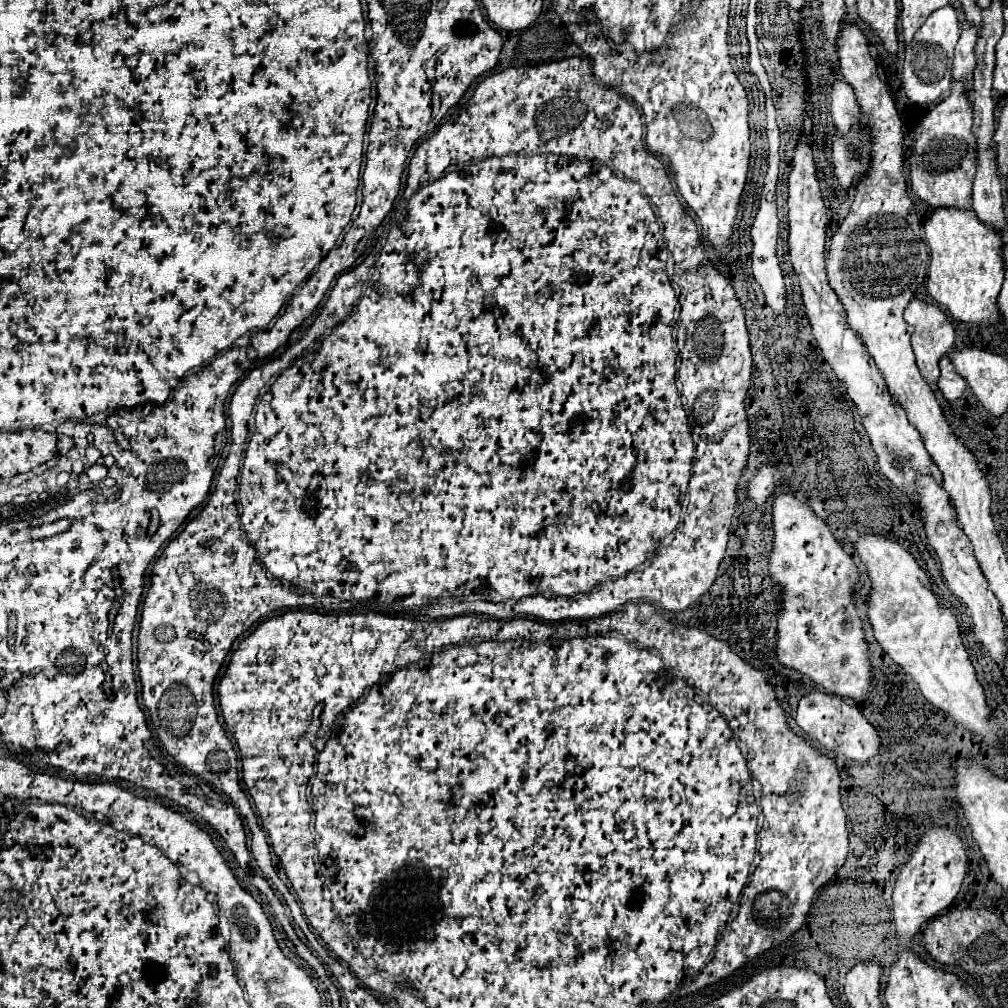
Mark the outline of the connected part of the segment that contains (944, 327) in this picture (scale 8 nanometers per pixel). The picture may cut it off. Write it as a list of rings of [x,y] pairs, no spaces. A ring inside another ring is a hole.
[[[910,300],[904,310],[904,320],[914,326],[912,348],[916,364],[926,382],[938,380],[938,360],[954,346],[954,328],[948,316],[934,304]]]

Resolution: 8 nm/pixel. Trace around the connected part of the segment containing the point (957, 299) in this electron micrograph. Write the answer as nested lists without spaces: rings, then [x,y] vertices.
[[[938,208],[924,220],[924,240],[930,248],[930,268],[928,268],[928,294],[944,306],[956,320],[966,322],[966,324],[994,324],[1000,322],[998,306],[996,306],[996,296],[1002,286],[1004,278],[1004,264],[1002,264],[1002,236],[984,226],[974,210],[956,210],[956,208]]]

